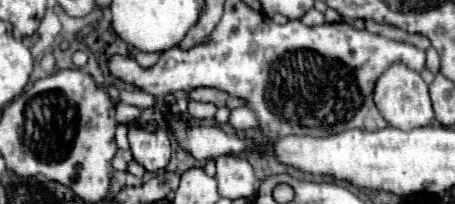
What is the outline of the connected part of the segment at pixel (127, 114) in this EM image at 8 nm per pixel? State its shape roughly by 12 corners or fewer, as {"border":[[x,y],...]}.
{"border":[[120,103],[115,107],[115,119],[127,124],[140,113],[138,107]]}

